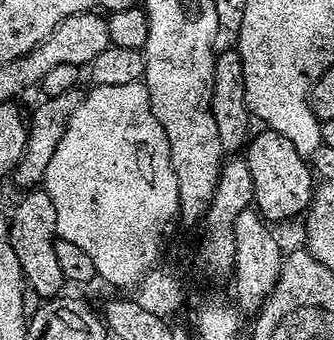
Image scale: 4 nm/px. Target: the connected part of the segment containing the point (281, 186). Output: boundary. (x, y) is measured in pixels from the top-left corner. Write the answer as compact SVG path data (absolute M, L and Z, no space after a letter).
M265 128L259 131L259 134L257 131L244 147L248 172L252 172L253 205L270 224L286 222L297 214L305 215L315 192L315 187L310 186L312 170L307 159L302 158L300 152L296 152L296 147L286 137L280 136L280 132Z

